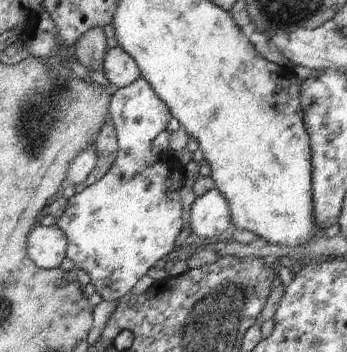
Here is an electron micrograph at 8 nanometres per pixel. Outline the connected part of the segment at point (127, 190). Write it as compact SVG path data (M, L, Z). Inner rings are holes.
M138 77L125 87L113 88L108 110L108 118L117 132L118 152L114 164L100 180L69 198L68 206L57 218L56 225L67 236L65 255L74 262L76 270L88 272L95 292L103 300L118 300L130 293L150 268L159 266L162 258L184 241L180 189L185 176L176 169L170 169L151 147L153 140L166 129L173 116L144 77Z

